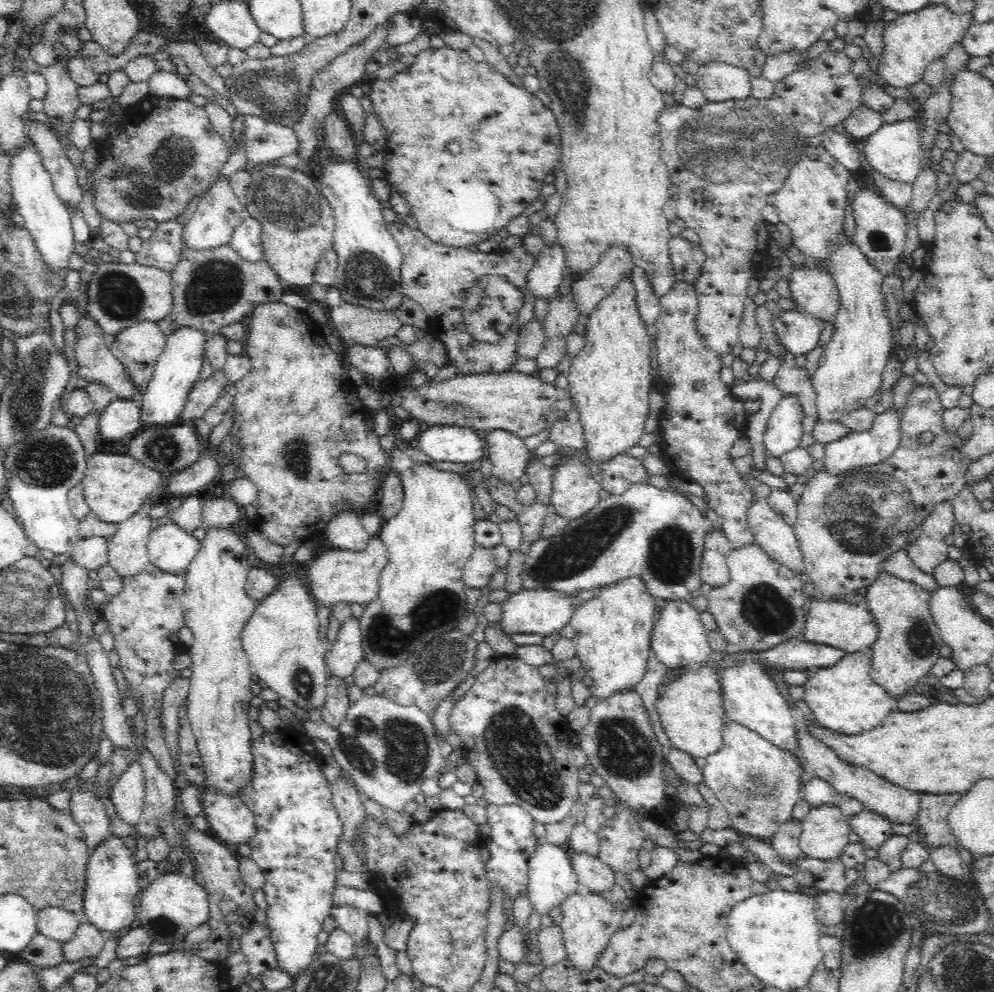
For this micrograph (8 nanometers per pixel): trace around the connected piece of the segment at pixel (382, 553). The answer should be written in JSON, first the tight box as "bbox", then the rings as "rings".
{"bbox":[306,535,388,607],"rings":[[[377,535],[360,551],[333,549],[306,564],[308,587],[318,604],[332,607],[337,602],[365,606],[372,602],[380,590],[380,576],[388,566],[388,549]]]}

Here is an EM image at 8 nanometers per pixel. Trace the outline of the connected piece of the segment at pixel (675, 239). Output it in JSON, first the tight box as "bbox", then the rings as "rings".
{"bbox":[670,235,705,284],"rings":[[[680,235],[672,236],[670,253],[676,268],[676,280],[694,284],[705,259],[699,245],[692,244]]]}

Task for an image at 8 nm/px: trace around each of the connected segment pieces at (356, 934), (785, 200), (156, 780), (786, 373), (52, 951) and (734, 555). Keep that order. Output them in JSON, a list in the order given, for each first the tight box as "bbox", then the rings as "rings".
[{"bbox":[330,904,369,944],"rings":[[[333,904],[330,908],[330,916],[336,920],[336,924],[344,930],[355,944],[364,944],[368,940],[369,926],[367,913],[351,906],[337,906]]]},{"bbox":[775,144,853,258],"rings":[[[806,144],[796,164],[791,166],[784,185],[775,192],[775,210],[790,229],[789,239],[806,257],[826,258],[829,240],[842,231],[847,204],[846,187],[853,177],[850,172],[824,147]]]},{"bbox":[138,748,182,846],"rings":[[[145,748],[138,753],[138,761],[145,774],[142,821],[160,828],[162,837],[166,837],[170,845],[182,846],[177,832],[169,824],[169,818],[167,818],[177,803],[178,788],[174,786],[174,780],[160,767],[154,755]]]},{"bbox":[774,350,818,421],"rings":[[[784,350],[784,359],[774,378],[774,383],[785,395],[796,396],[806,416],[812,416],[818,421],[816,411],[816,391],[811,384],[811,376],[805,368],[796,365],[796,358]]]},{"bbox":[21,932,65,969],"rings":[[[40,932],[35,935],[30,945],[22,950],[21,956],[27,963],[39,969],[54,968],[65,961],[62,945],[44,937]]]},{"bbox":[706,542,809,651],"rings":[[[756,542],[732,549],[727,554],[727,567],[728,584],[712,588],[706,598],[707,611],[714,615],[730,646],[766,651],[803,632],[809,590],[800,579],[800,572],[777,563]]]}]

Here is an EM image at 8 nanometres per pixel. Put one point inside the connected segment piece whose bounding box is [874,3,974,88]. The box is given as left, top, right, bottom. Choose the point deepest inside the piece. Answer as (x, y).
(912, 41)

